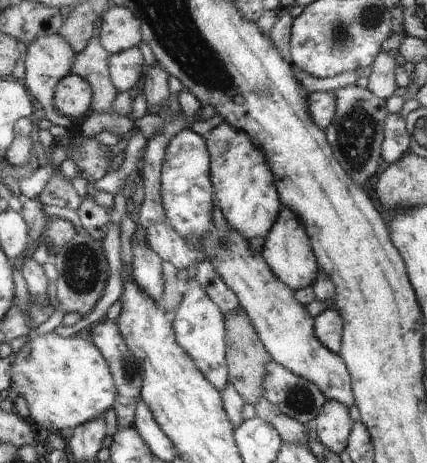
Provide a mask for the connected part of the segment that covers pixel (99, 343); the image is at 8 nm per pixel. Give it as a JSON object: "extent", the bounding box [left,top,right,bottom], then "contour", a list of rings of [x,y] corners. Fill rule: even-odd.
{"extent":[91,317,144,429],"contour":[[[104,317],[99,322],[95,322],[91,326],[91,336],[96,347],[102,351],[102,355],[105,356],[106,361],[109,363],[110,371],[114,376],[114,381],[116,381],[116,387],[118,387],[114,410],[117,413],[119,429],[135,427],[138,400],[141,398],[142,385],[144,385],[140,363],[138,363],[136,356],[132,355],[132,351],[126,345],[124,337],[120,335],[120,329],[118,329],[116,321]]]}

